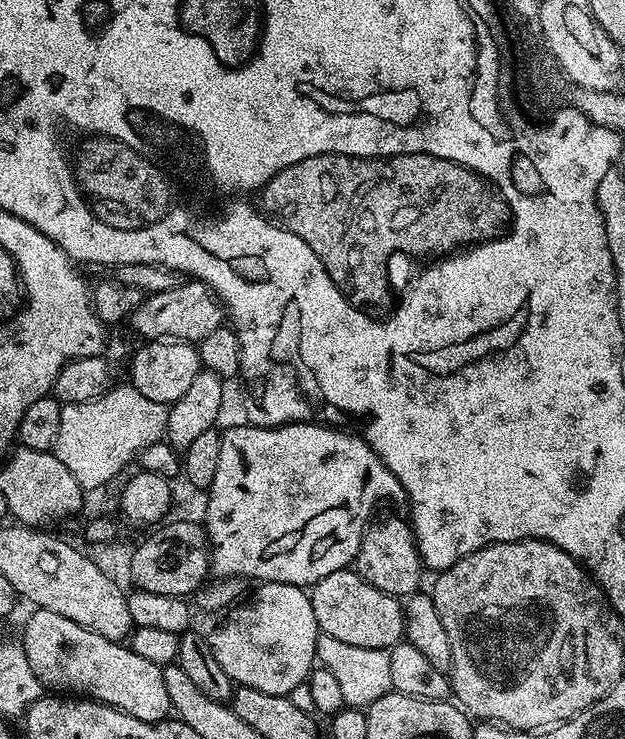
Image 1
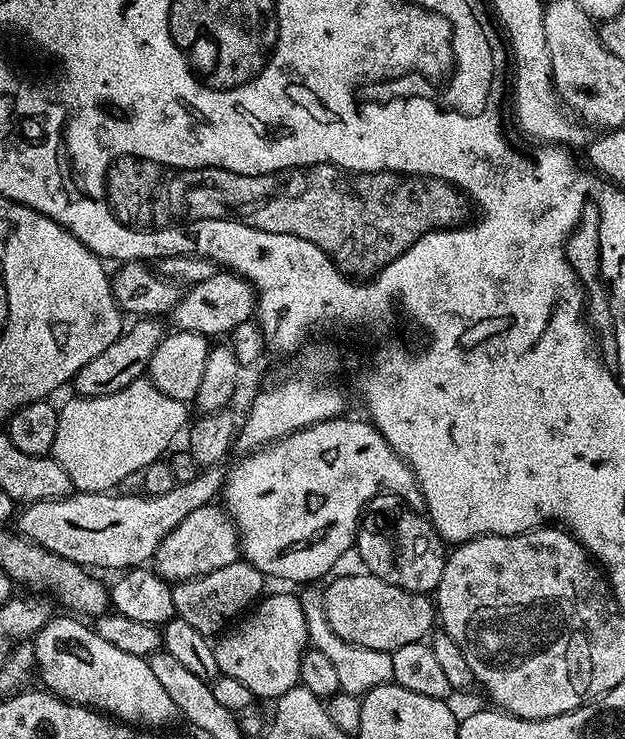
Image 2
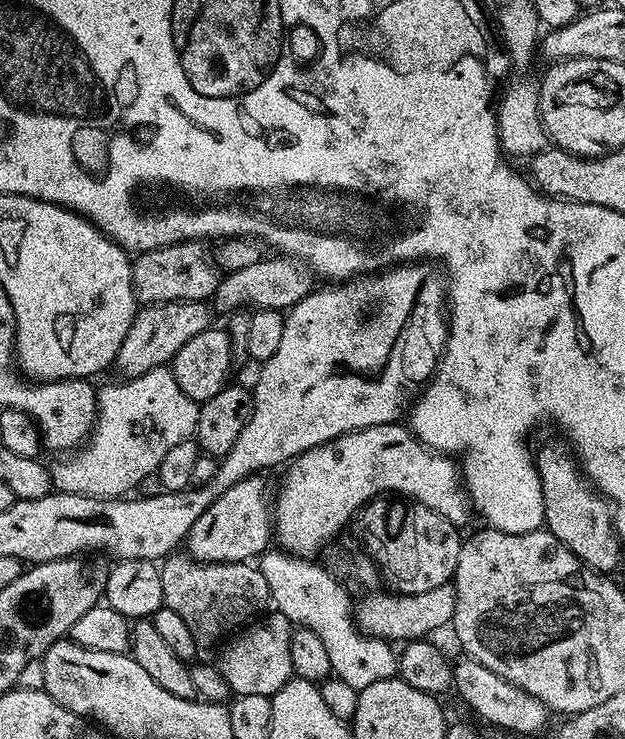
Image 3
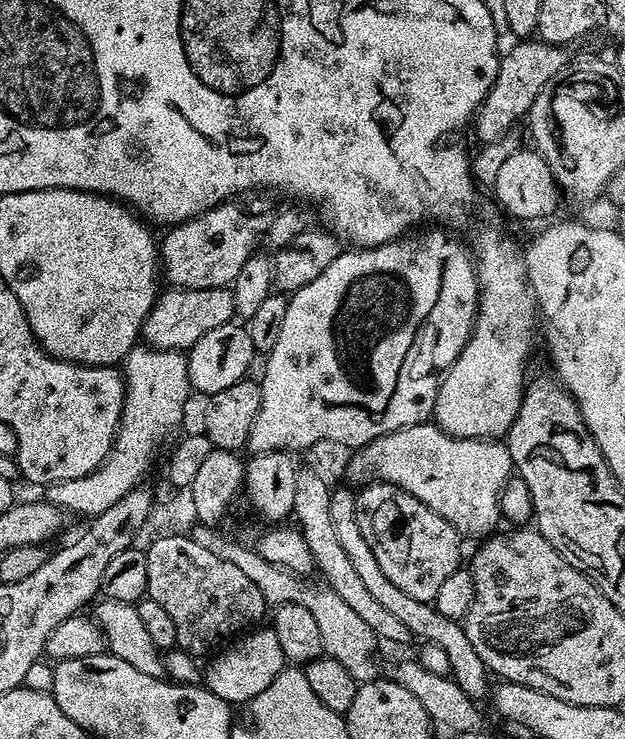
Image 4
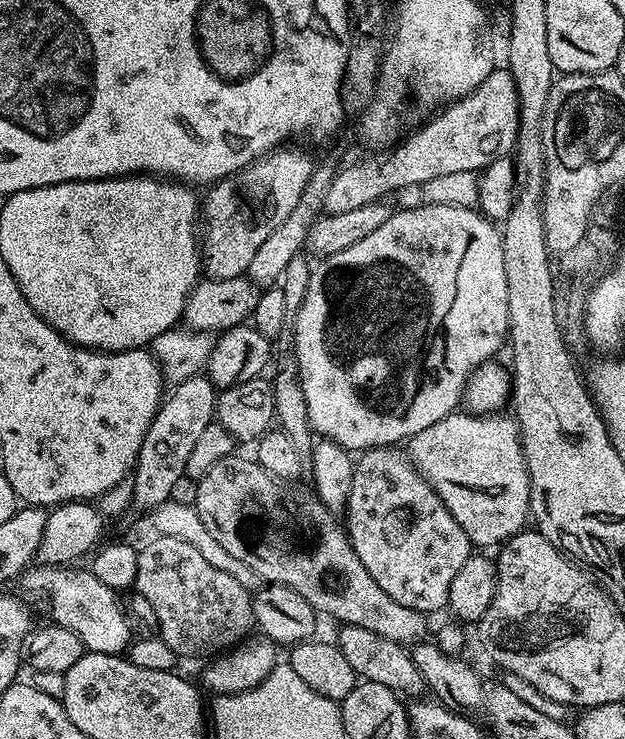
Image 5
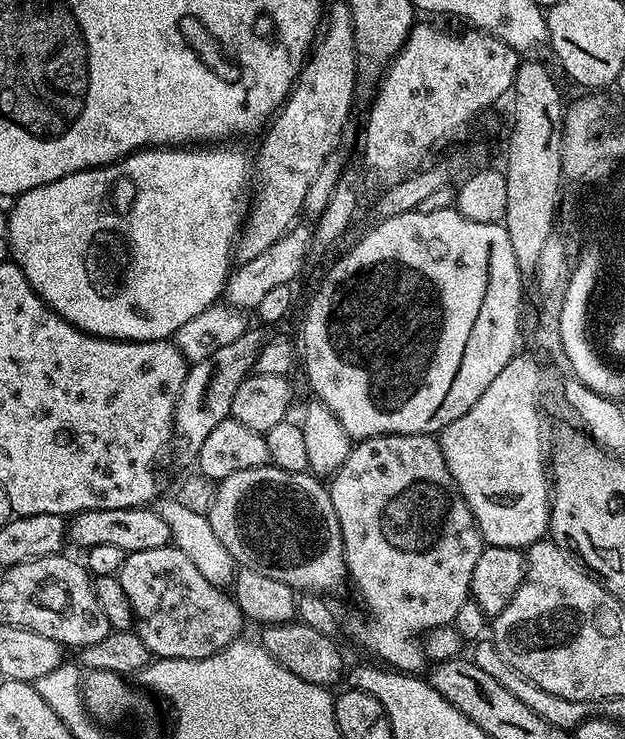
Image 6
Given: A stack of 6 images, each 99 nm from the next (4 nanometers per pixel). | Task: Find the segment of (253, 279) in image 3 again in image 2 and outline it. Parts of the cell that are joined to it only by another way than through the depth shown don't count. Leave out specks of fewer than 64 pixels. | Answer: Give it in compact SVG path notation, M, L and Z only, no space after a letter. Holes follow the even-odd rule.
M218 270L214 278L191 285L170 313L175 327L181 332L193 332L209 338L224 338L242 322L252 320L256 311L256 289L243 276L227 270Z

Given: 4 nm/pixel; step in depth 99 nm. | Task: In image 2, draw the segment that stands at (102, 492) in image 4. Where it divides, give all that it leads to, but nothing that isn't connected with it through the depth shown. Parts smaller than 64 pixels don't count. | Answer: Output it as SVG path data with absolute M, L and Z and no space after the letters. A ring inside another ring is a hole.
M141 378L130 382L122 390L105 396L76 396L59 405L58 431L54 434L54 446L50 453L53 460L66 470L76 492L112 492L126 474L142 471L157 463L164 451L173 447L176 435L189 427L189 405L178 398L170 398L154 386L152 381Z

